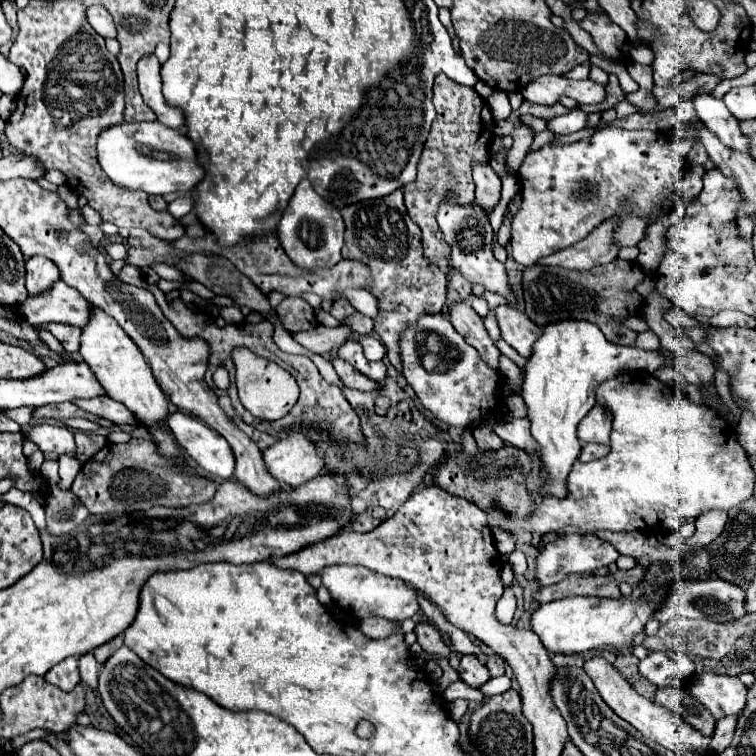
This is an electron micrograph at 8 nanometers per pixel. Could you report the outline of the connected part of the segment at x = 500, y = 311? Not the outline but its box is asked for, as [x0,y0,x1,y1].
[494,305,542,359]

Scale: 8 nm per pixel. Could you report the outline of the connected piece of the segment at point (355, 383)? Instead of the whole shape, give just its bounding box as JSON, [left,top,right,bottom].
[332,357,380,391]

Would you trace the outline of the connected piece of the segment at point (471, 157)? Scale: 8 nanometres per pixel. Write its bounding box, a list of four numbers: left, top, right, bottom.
[404,73,494,261]

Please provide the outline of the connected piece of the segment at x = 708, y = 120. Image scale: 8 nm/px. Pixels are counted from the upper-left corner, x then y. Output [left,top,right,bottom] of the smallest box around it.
[694,93,750,153]

